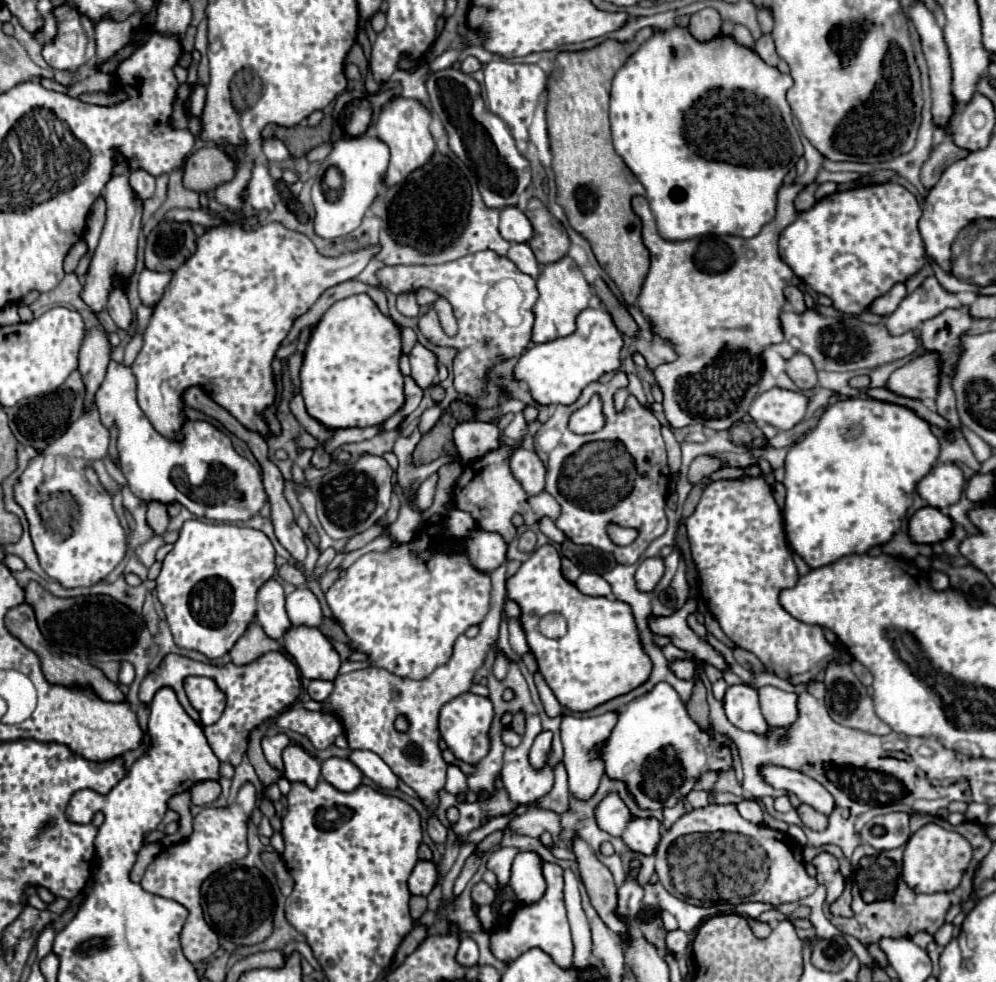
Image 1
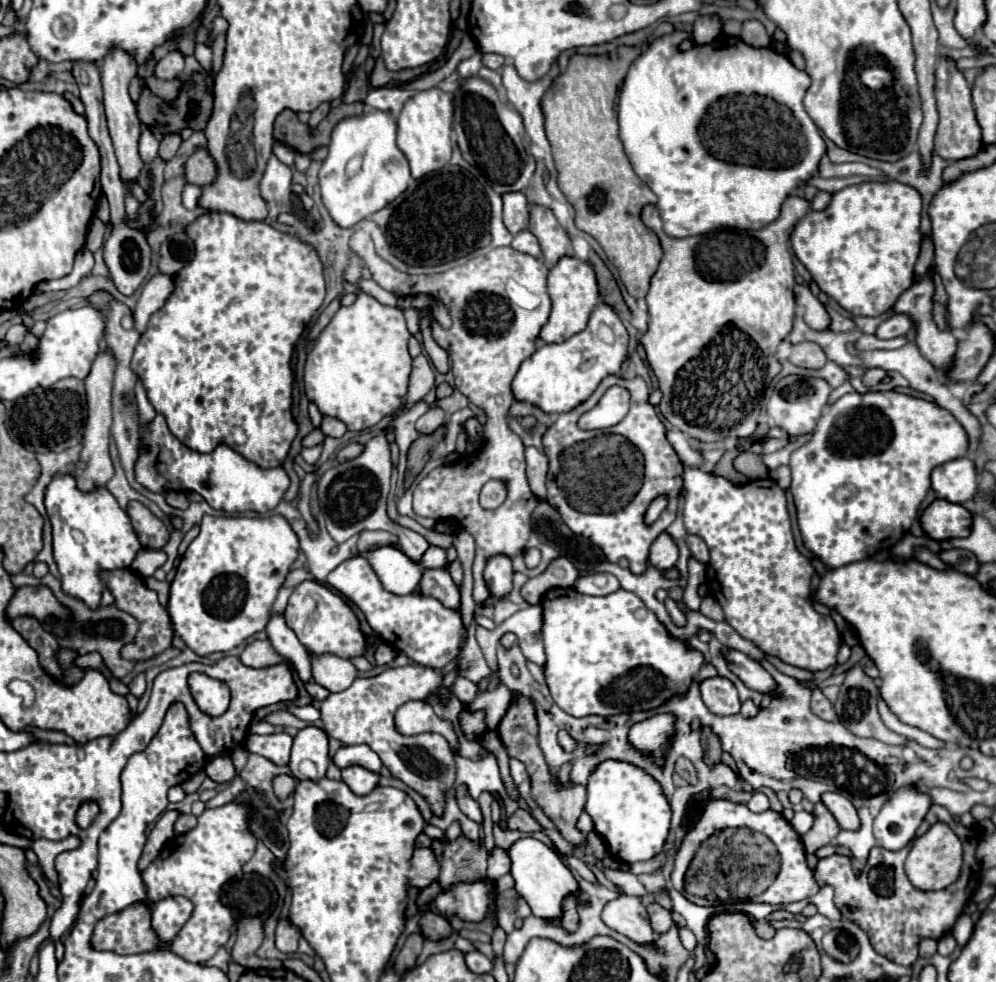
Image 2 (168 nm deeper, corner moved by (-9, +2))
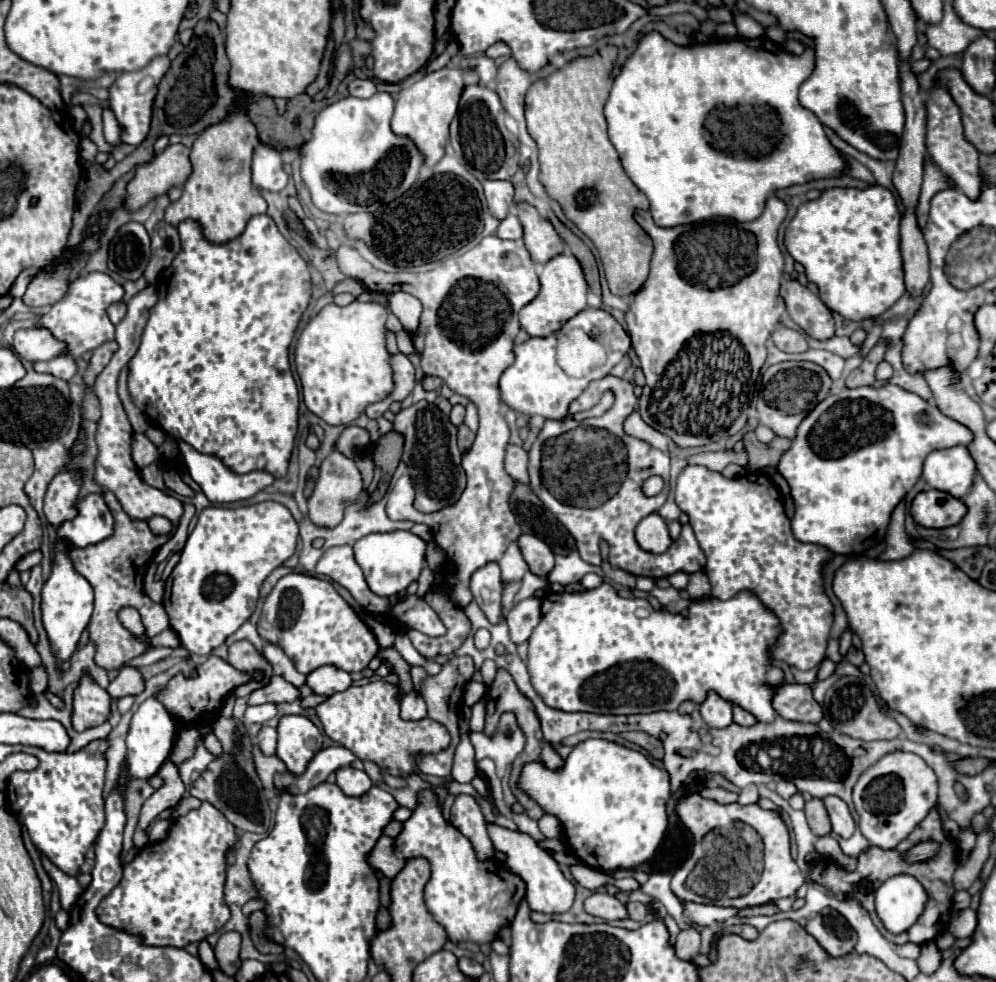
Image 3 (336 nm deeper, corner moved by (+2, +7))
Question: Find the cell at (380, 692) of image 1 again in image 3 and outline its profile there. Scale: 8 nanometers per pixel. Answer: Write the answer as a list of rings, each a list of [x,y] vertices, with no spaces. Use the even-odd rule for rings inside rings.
[[[374,681],[368,685],[352,685],[342,693],[334,693],[326,703],[316,707],[316,715],[322,721],[326,735],[338,745],[350,749],[362,761],[374,761],[378,767],[386,769],[392,775],[408,777],[416,771],[414,757],[418,753],[438,753],[450,745],[450,733],[444,725],[422,719],[422,721],[404,721],[398,715],[398,701],[394,695],[398,685],[384,681]]]

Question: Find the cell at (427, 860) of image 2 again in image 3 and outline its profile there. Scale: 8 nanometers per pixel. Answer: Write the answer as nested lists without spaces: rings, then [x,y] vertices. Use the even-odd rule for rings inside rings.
[[[382,835],[376,841],[376,845],[372,847],[372,853],[368,853],[368,863],[372,865],[372,869],[378,869],[388,879],[394,879],[398,875],[398,871],[406,865],[406,859],[402,859],[398,853],[394,853],[392,837]]]

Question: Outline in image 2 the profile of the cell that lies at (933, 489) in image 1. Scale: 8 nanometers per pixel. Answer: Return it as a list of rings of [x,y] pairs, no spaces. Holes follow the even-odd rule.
[[[957,458],[957,460],[937,466],[931,472],[931,488],[937,492],[937,498],[943,498],[943,500],[949,500],[955,504],[973,500],[973,496],[977,494],[977,472],[975,472],[973,462],[969,458]]]

